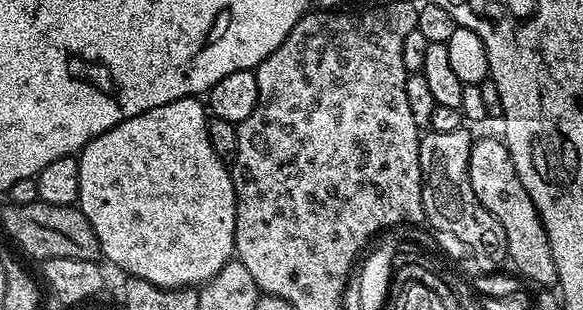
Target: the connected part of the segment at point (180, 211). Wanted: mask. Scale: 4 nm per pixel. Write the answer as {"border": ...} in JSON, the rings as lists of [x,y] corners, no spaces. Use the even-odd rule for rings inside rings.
{"border":[[[187,96],[178,98],[174,102],[166,102],[166,106],[154,106],[154,110],[146,110],[94,138],[80,153],[80,199],[78,207],[82,214],[94,226],[94,234],[98,234],[98,242],[103,259],[109,260],[116,268],[128,272],[129,277],[137,280],[145,280],[159,288],[190,288],[205,284],[227,260],[233,259],[236,246],[236,191],[232,181],[232,173],[229,165],[214,154],[214,146],[210,146],[210,134],[208,133],[209,113],[205,105],[197,97]]]}

